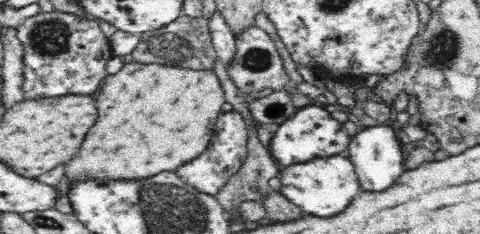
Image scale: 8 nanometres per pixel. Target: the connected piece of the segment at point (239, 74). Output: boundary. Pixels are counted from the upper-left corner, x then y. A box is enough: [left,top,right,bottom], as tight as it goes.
[227,26,293,93]

